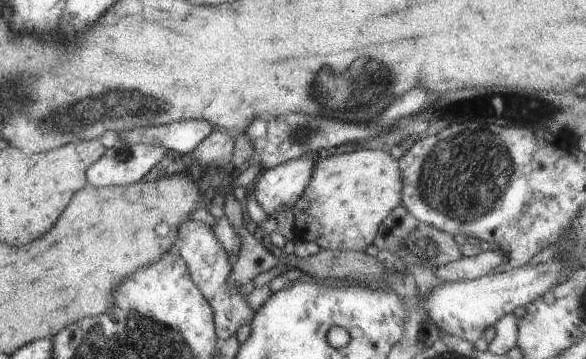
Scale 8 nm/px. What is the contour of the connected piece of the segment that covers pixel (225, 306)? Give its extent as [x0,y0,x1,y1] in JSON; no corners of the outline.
[174,220,255,342]

